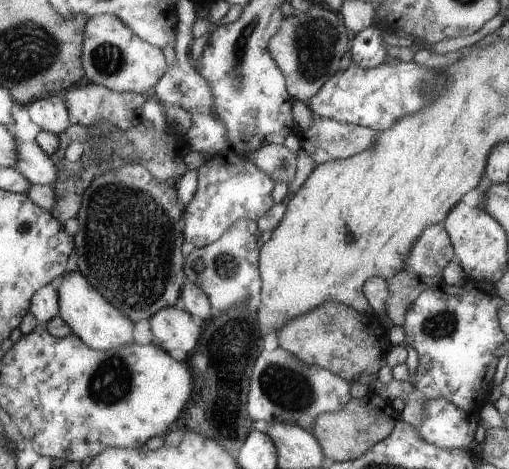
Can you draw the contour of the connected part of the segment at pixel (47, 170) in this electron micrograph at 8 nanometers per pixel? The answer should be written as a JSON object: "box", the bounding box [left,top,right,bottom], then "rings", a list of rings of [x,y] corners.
{"box":[18,139,57,186],"rings":[[[18,139],[18,167],[31,184],[41,186],[52,186],[57,180],[57,165],[51,160],[51,156],[46,155],[42,148],[34,143],[26,143]]]}

